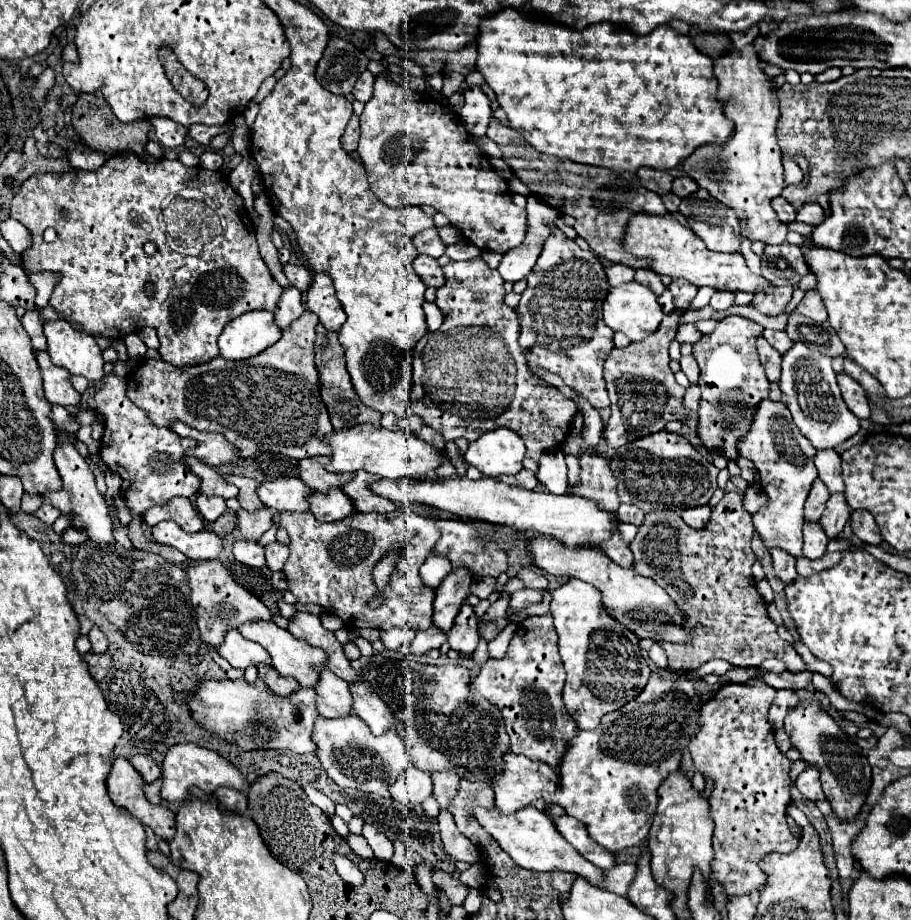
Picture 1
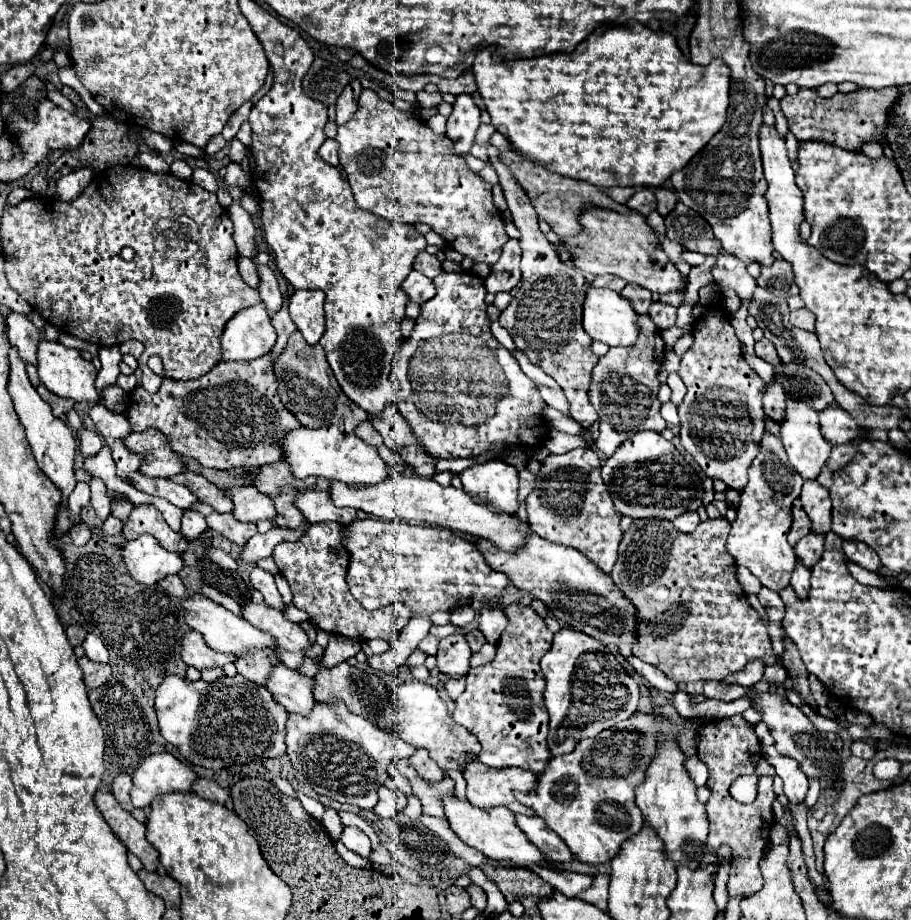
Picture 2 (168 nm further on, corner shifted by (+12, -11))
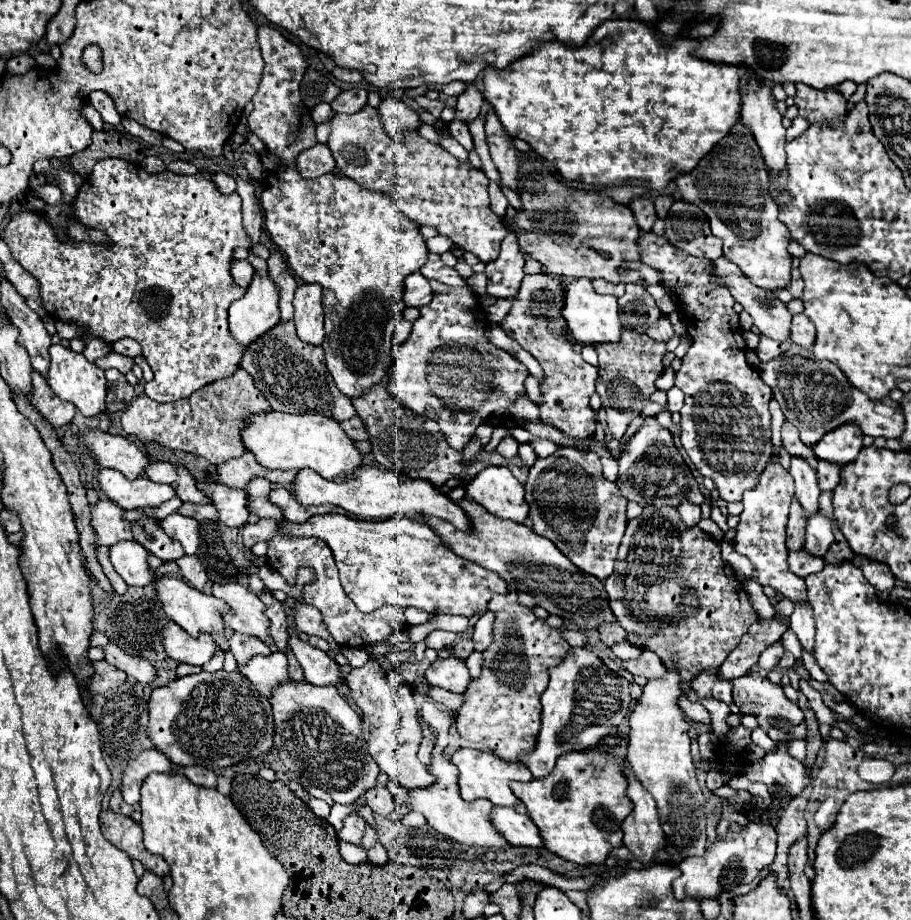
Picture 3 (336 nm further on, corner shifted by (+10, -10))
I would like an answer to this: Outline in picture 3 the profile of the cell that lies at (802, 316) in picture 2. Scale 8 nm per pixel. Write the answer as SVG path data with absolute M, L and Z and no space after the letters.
M804 313L794 315L792 325L790 325L790 339L792 339L792 343L796 343L800 347L812 347L814 345L816 327Z

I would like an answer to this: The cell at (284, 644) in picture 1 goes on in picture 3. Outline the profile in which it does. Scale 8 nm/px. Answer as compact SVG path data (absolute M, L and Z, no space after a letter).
M152 571L152 577L154 577L152 585L154 585L160 607L184 631L188 631L190 635L198 635L202 631L206 631L206 633L222 633L224 631L224 623L222 623L220 615L226 613L226 607L222 607L222 603L218 603L218 599L214 599L212 595L200 593L198 589L190 587L188 583L184 583L178 577L156 577L154 571Z

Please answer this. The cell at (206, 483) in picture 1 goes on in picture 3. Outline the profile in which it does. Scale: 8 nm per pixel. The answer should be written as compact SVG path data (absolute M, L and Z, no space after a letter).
M100 469L96 483L106 493L106 497L122 509L156 507L174 497L174 491L170 491L170 487L162 487L146 477L130 481L114 469Z

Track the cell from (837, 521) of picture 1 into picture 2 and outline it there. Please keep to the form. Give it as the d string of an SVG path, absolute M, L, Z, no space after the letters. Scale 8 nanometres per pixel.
M808 532L796 546L794 546L794 552L796 556L802 560L802 564L806 564L808 568L812 568L822 552L824 552L824 540L826 540L826 534L818 534L818 532Z

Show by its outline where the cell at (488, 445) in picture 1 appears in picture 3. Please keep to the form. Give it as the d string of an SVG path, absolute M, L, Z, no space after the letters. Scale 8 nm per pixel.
M486 467L468 485L466 499L480 503L492 515L524 523L528 517L528 503L524 499L524 485L506 467Z

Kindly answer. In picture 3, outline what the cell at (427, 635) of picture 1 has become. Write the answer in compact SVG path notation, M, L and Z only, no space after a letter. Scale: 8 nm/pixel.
M432 631L428 637L426 637L426 643L428 647L440 651L440 649L446 649L446 647L452 647L456 641L456 633L448 633L448 631Z

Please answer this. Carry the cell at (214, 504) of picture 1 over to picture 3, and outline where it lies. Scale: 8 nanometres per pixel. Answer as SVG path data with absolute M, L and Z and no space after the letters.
M172 513L168 515L164 521L158 521L158 525L162 527L162 531L180 541L184 547L186 555L194 555L198 549L198 521L194 521L192 517L184 517L180 513Z

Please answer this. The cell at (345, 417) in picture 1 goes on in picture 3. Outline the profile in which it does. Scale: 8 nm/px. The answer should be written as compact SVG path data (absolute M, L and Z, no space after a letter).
M280 321L262 337L244 347L240 367L246 369L258 391L266 397L272 409L284 413L320 413L324 417L342 421L356 415L352 401L342 395L326 371L324 349L318 345L306 345L300 341L294 329L294 321Z

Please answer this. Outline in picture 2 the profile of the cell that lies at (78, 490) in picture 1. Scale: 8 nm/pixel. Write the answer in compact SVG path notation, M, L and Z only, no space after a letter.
M10 348L10 384L8 384L8 392L14 400L16 412L26 428L26 438L32 446L32 452L36 454L36 462L40 466L40 470L60 488L62 492L62 500L66 500L74 486L76 486L76 478L74 478L74 456L76 456L76 438L72 436L68 424L64 424L60 418L56 418L52 414L52 408L48 402L44 402L40 398L40 394L34 390L34 386L28 380L28 374L24 370L24 362L16 356L16 350Z

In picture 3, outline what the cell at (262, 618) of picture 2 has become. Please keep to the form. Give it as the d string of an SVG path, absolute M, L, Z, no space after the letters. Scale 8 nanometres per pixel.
M214 583L212 595L216 599L222 599L230 607L230 613L222 615L224 623L230 629L246 633L246 635L254 635L266 641L268 647L272 647L270 637L268 637L270 621L266 621L264 603L260 601L256 593L252 593L248 587L240 583L222 583L222 585Z

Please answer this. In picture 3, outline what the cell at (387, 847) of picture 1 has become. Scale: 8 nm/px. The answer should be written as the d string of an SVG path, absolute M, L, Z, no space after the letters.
M352 813L352 815L348 815L348 817L344 819L344 827L342 827L342 831L338 833L338 837L340 837L342 841L360 845L360 843L362 843L362 835L364 835L364 827L366 827L364 819L362 819L360 815L354 815L354 813Z

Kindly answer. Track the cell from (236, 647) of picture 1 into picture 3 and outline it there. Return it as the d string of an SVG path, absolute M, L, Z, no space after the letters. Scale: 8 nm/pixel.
M172 621L162 629L162 645L170 659L188 665L204 665L216 651L216 643L210 635L200 633L192 637Z

